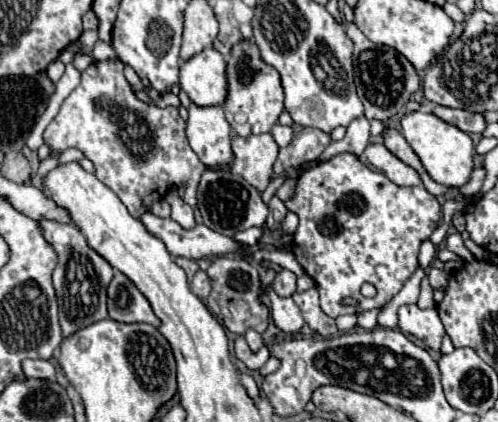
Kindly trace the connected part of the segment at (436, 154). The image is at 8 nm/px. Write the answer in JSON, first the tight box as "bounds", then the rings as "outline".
{"bounds":[402,111,474,187],"outline":[[[422,111],[406,113],[402,117],[402,133],[408,145],[414,149],[414,153],[420,157],[428,175],[436,183],[446,187],[462,187],[470,181],[474,169],[474,143],[468,133],[460,131],[450,123],[444,123],[432,113],[422,113]]]}

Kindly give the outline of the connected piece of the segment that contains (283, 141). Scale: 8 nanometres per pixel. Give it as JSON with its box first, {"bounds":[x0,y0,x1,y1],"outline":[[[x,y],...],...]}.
{"bounds":[272,125,294,147],"outline":[[[276,125],[276,127],[272,129],[272,135],[274,135],[274,139],[276,139],[278,147],[286,147],[286,145],[292,141],[294,131],[292,131],[292,127],[282,127],[282,125]]]}

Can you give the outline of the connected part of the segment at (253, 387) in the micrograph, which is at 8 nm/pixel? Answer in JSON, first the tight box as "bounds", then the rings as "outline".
{"bounds":[240,375,260,403],"outline":[[[242,375],[242,377],[240,377],[240,381],[242,381],[242,385],[244,385],[246,393],[252,397],[252,401],[254,401],[254,403],[258,403],[258,397],[260,397],[260,389],[258,389],[256,381],[254,381],[250,375]]]}

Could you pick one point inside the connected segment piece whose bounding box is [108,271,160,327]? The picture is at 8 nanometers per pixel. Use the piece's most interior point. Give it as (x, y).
(125, 303)

